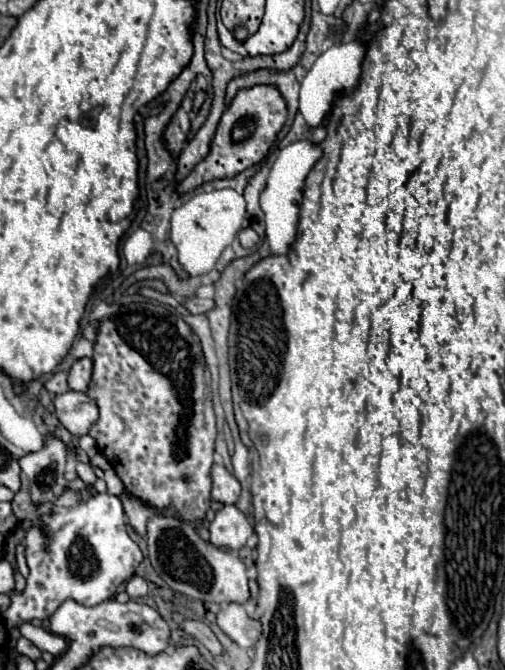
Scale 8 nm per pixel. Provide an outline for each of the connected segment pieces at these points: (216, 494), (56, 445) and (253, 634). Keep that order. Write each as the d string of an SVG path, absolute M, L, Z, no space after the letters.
M219 464L213 466L211 478L213 478L213 492L211 492L213 500L221 504L235 504L241 494L239 480L225 466L219 466Z
M45 434L45 448L19 458L21 490L15 494L15 500L11 504L13 504L13 512L15 512L21 528L27 528L39 520L41 514L35 510L35 504L47 504L47 502L53 504L55 498L59 494L63 494L65 482L67 482L63 476L65 462L67 462L67 448L55 434Z
M229 604L217 614L217 624L235 644L247 650L255 650L255 640L259 640L261 624L247 614L245 606Z

